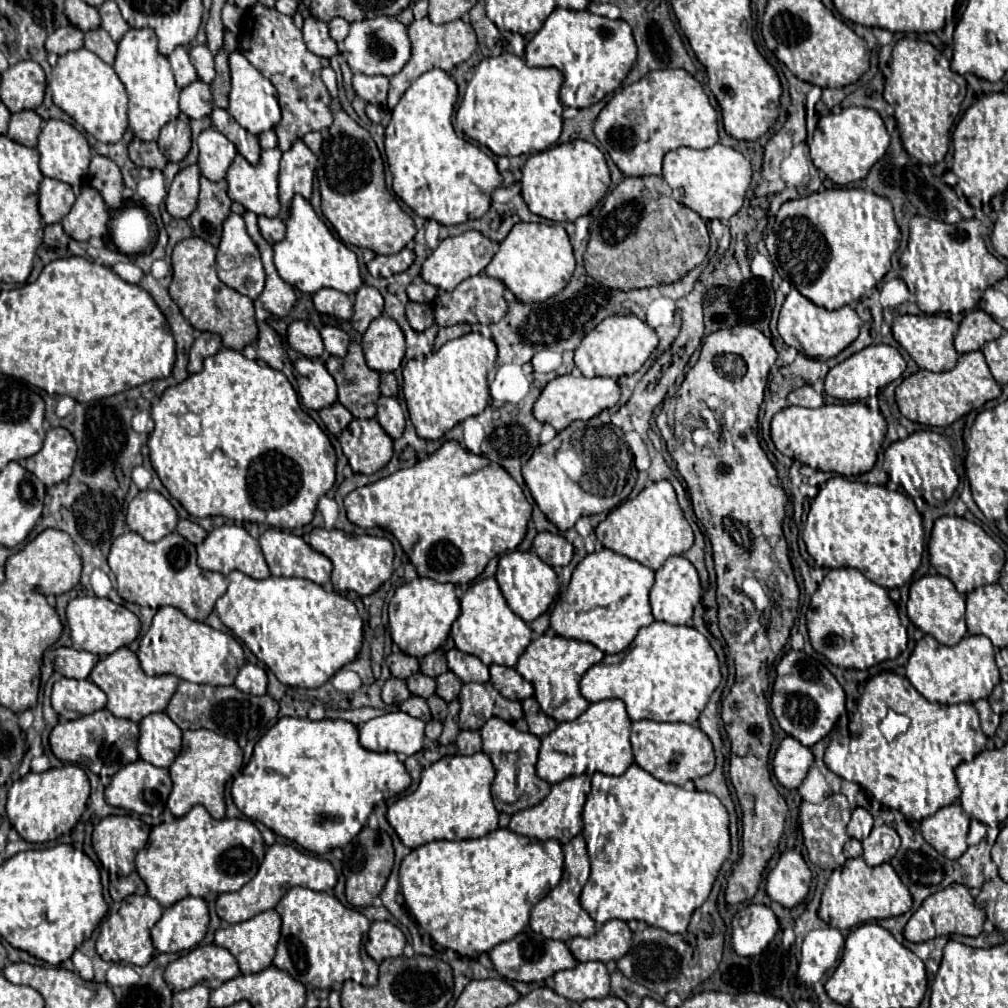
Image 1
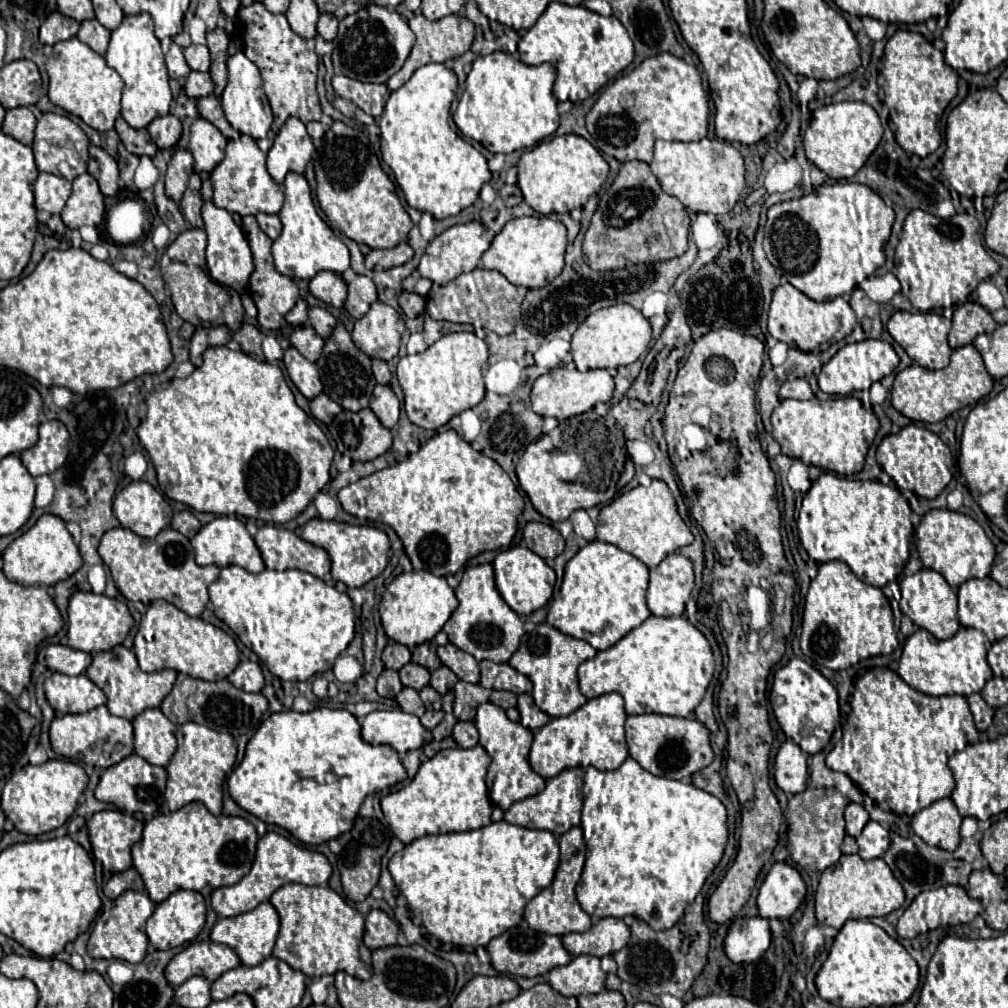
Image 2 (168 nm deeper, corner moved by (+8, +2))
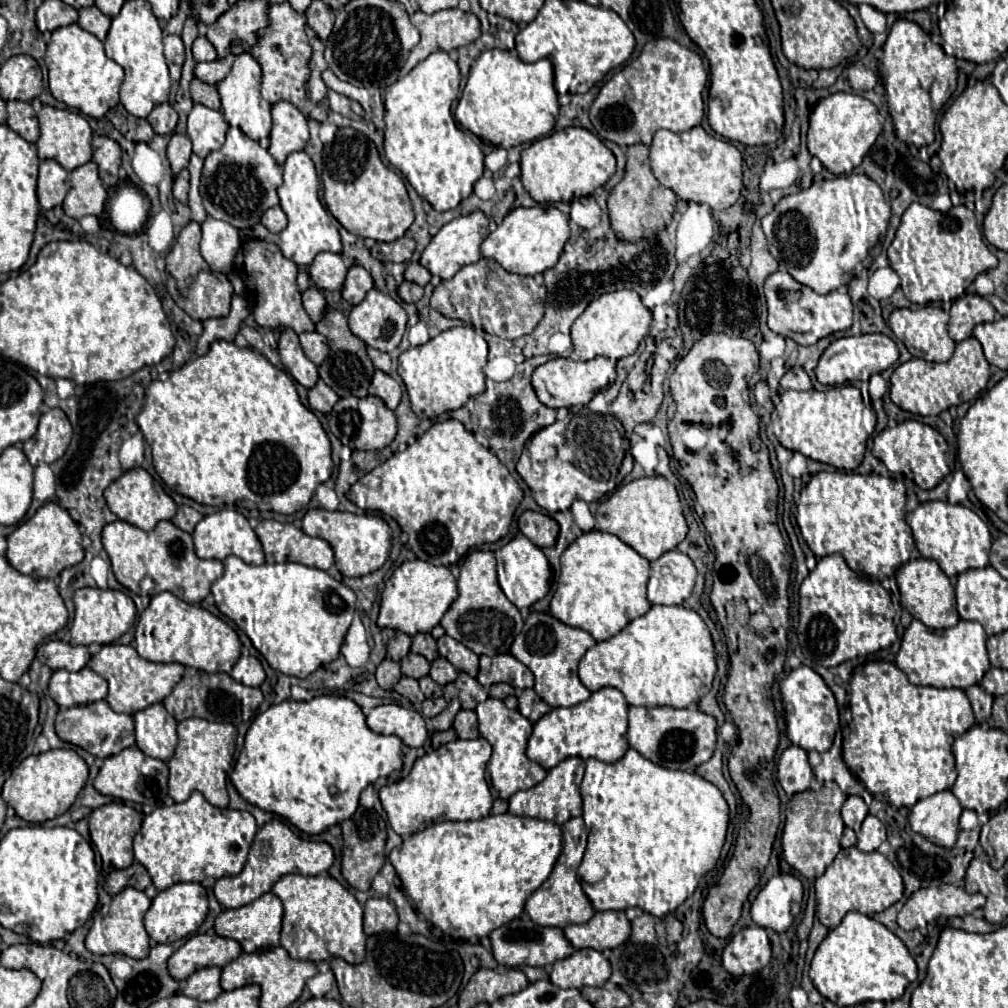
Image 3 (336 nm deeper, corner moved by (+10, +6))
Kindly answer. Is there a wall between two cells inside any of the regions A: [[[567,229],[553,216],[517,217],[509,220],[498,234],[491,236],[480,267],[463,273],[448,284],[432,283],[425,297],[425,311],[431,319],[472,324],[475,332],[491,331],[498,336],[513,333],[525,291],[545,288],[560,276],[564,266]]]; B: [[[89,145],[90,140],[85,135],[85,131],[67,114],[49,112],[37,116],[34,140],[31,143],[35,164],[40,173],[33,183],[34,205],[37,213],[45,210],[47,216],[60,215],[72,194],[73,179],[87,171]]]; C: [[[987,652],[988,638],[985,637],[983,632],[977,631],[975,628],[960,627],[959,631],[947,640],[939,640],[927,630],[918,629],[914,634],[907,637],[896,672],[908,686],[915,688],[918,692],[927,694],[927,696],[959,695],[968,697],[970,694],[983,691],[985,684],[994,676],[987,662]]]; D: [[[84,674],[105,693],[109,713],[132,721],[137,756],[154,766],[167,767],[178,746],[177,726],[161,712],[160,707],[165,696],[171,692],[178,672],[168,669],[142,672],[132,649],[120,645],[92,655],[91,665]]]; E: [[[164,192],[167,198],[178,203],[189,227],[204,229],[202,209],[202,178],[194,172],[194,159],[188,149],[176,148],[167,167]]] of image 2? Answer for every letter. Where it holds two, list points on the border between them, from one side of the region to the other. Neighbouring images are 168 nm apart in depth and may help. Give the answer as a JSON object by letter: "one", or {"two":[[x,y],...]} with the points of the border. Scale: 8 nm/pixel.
{"A":{"two":[[480,267],[499,271],[514,285],[525,290]]},"B":{"two":[[39,172],[62,175],[71,182]]},"C":"one","D":{"two":[[159,708],[147,707],[132,721]]},"E":{"two":[[193,170],[188,177],[186,187],[178,203]]}}

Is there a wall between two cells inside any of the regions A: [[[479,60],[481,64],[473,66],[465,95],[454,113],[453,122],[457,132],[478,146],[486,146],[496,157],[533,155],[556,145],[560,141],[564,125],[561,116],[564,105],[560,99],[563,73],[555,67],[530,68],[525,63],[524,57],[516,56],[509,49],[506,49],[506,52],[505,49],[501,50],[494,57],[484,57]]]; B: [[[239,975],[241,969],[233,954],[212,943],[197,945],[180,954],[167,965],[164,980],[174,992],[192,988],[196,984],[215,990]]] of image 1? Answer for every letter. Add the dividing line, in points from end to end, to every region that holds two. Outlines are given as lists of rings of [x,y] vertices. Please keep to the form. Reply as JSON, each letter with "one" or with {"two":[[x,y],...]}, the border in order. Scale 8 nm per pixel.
{"A":"one","B":"one"}

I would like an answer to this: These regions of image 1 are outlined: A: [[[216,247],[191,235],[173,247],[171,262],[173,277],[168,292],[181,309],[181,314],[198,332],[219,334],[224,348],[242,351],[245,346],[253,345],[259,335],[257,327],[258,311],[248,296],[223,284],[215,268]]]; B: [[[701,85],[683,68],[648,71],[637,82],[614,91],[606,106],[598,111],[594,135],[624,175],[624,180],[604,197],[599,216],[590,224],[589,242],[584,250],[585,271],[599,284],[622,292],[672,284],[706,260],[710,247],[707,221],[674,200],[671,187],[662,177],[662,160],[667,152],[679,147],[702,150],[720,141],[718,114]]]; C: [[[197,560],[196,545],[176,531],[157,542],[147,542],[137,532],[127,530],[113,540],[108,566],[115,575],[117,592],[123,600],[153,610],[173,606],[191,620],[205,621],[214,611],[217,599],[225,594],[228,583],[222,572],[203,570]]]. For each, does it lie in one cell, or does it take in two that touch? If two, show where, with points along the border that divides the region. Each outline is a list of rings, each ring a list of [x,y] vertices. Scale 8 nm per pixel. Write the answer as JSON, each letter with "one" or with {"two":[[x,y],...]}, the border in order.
{"A":"one","B":{"two":[[661,175],[626,175],[624,177]]},"C":"one"}

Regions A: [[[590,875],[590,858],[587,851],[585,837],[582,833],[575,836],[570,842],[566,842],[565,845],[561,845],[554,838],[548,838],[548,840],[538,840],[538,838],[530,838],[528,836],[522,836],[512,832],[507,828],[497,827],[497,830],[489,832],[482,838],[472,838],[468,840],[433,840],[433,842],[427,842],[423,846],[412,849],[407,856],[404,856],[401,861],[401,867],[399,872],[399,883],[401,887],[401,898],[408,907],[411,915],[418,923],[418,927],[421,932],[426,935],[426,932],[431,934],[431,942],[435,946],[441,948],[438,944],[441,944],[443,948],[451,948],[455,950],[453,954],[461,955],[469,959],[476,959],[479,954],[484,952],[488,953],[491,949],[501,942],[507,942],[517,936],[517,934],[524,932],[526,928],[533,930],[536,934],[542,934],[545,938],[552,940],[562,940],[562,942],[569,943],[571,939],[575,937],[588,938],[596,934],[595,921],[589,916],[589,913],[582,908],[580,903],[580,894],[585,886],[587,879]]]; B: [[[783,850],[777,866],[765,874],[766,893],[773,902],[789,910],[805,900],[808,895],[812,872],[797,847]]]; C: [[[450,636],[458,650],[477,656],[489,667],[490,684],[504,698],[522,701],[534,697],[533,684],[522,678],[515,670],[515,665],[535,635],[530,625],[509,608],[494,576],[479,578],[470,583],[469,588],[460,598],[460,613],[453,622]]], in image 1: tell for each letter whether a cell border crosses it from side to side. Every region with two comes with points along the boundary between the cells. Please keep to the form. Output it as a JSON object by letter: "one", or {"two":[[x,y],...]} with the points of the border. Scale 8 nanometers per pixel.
{"A":{"two":[[562,845],[563,868],[561,877],[530,910],[528,927]]},"B":"one","C":{"two":[[487,666],[490,663],[498,663],[514,667]]}}

